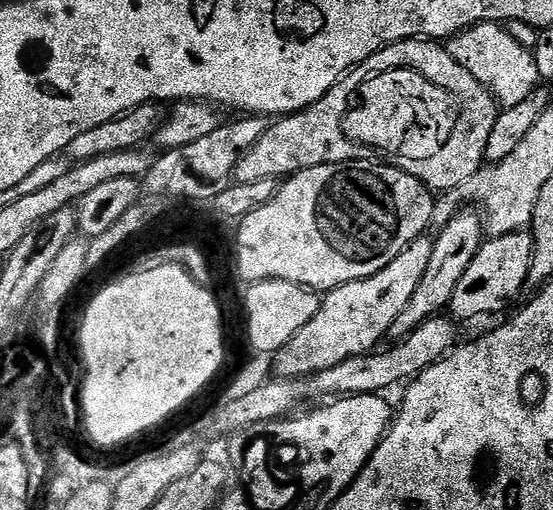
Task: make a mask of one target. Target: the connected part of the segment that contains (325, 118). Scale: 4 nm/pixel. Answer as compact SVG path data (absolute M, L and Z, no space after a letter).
M403 38L400 42L391 42L384 49L374 52L362 64L349 70L314 104L297 114L289 114L273 121L262 136L258 136L258 144L254 144L238 160L234 175L236 182L254 184L257 180L287 180L293 174L306 168L318 168L322 164L342 164L355 162L361 157L361 147L351 142L344 134L344 117L348 107L354 101L358 84L370 80L375 74L391 70L413 70L426 80L446 84L448 91L462 104L458 124L454 124L454 132L450 132L450 140L432 157L426 185L433 192L447 192L466 184L470 176L477 174L486 162L486 144L490 140L490 132L494 129L496 118L501 112L491 92L480 86L454 56L450 56L447 45L431 38Z

